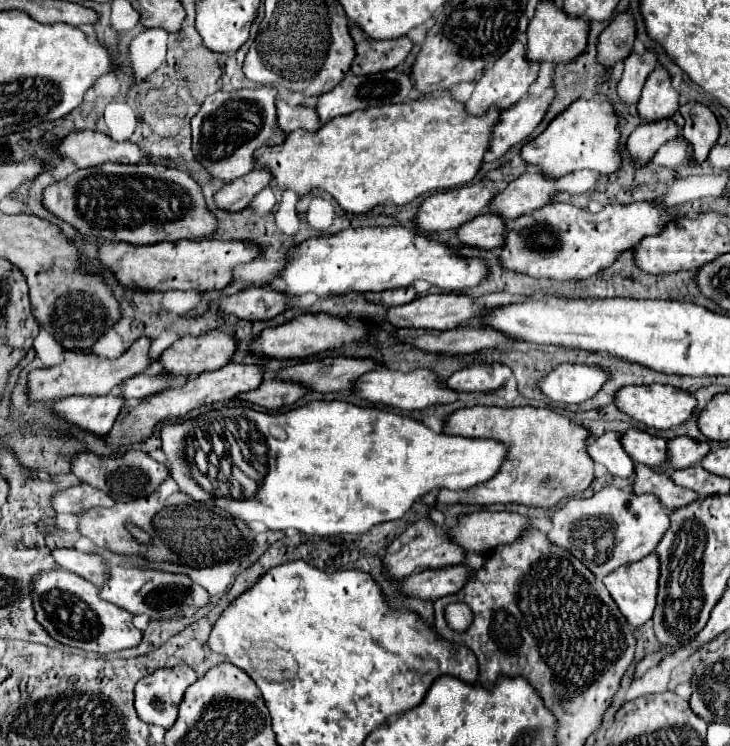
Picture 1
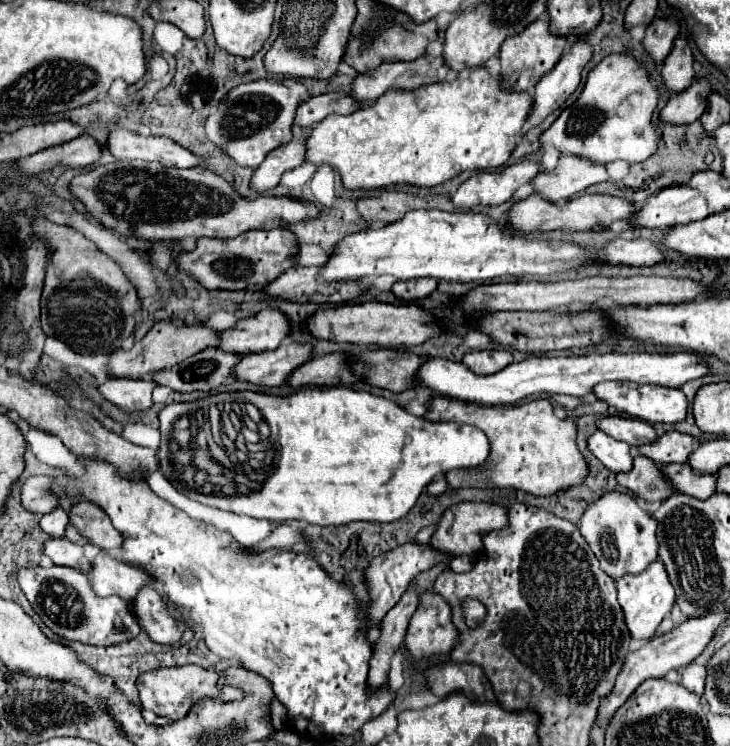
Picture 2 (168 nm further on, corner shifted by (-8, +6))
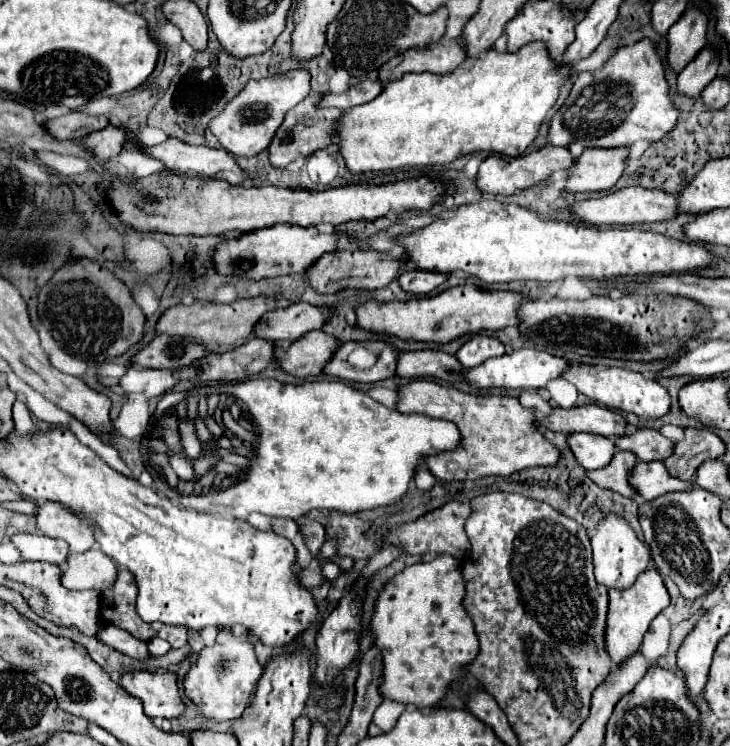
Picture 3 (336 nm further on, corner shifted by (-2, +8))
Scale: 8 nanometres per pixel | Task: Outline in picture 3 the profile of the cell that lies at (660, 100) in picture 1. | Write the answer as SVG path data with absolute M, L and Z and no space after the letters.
M698 9L684 11L682 19L668 31L666 63L672 71L680 73L704 47L706 47L708 17Z

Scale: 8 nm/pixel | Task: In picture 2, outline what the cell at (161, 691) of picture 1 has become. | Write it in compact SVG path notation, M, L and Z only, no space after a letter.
M182 665L182 667L168 667L168 669L154 669L148 673L142 673L136 681L136 687L140 691L140 703L144 709L160 715L160 717L168 717L170 721L178 721L182 717L186 717L186 713L192 709L192 705L196 705L202 699L216 699L220 697L220 701L236 701L242 699L244 693L240 693L238 687L222 687L218 689L218 673L208 671L204 667L198 665Z

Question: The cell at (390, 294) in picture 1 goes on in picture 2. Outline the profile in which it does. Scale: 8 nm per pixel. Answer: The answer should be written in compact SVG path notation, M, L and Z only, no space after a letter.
M418 279L418 281L398 281L394 283L392 291L396 297L404 299L404 301L418 301L428 297L432 291L436 291L438 287L438 279Z

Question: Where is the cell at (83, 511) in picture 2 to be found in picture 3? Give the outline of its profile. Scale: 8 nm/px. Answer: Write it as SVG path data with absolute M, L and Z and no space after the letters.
M46 501L38 507L38 529L46 537L62 539L70 545L70 553L84 553L96 545L94 521L90 515L76 513L62 503Z

